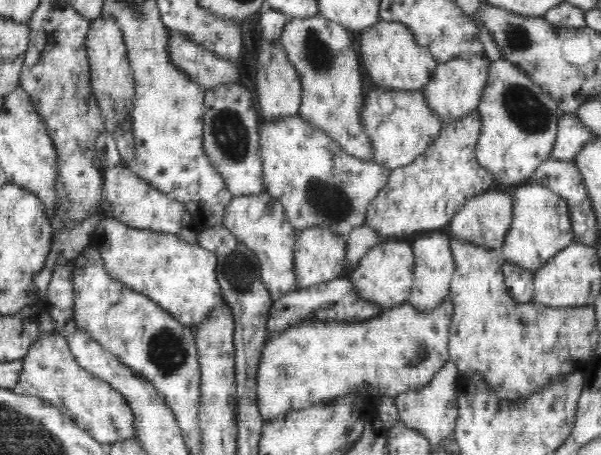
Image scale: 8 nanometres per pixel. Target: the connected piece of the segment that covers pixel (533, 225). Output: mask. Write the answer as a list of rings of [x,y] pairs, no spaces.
[[[538,182],[511,189],[513,221],[500,253],[505,263],[516,264],[535,273],[553,255],[574,242],[568,204],[549,187]]]

